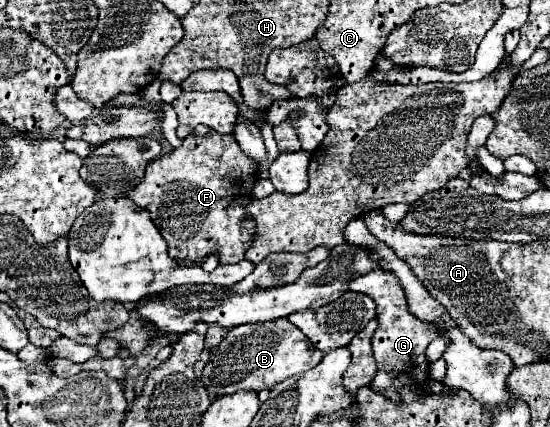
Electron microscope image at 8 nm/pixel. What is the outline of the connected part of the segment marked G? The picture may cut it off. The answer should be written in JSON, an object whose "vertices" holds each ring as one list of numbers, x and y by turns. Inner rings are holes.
{"vertices":[[369,272,365,276,357,276,357,280,351,280,349,284,351,292,367,294,377,304,377,330,373,334,373,354,377,360,377,376,373,378,371,386,373,390,393,398,401,400,399,390,403,386,409,386,417,390,417,394,425,392,425,380,429,380,429,362,425,360,425,348,431,340,439,336,437,328,429,328,427,324,421,324,405,304,405,292,401,292,401,286,397,284,397,276,391,276,391,272]]}

